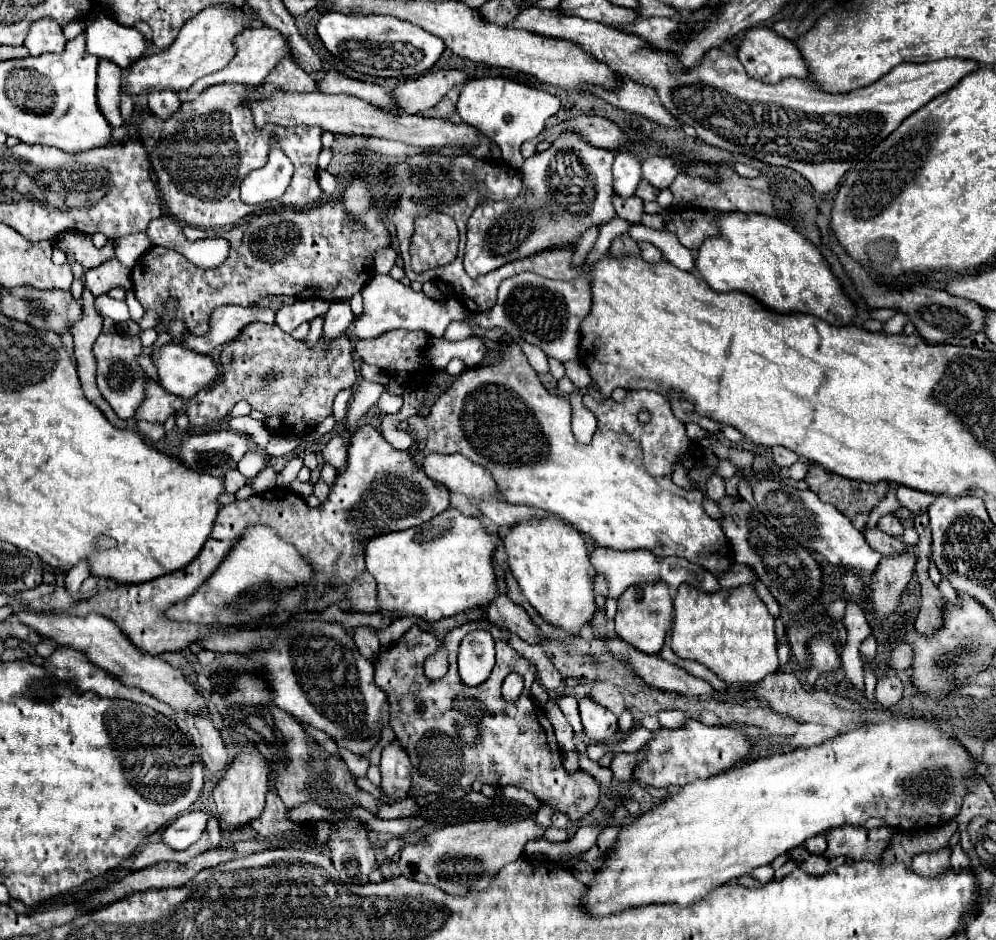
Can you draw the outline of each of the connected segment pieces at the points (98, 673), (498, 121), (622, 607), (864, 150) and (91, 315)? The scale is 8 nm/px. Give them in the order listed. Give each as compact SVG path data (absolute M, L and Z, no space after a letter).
M58 646L46 660L44 660L44 668L48 670L48 672L52 672L58 680L62 680L62 682L74 682L80 690L84 690L84 692L88 692L88 690L92 690L92 692L96 692L96 694L100 694L102 698L124 698L124 700L132 700L132 702L138 702L138 704L146 704L146 706L150 706L150 708L154 708L154 710L164 710L164 714L172 714L174 716L174 710L170 708L170 706L166 706L164 702L160 702L160 700L154 700L152 696L146 696L146 692L138 692L138 688L128 688L128 686L124 686L124 684L120 684L114 676L110 676L108 672L104 672L104 670L100 670L100 668L96 668L96 666L90 666L90 662L86 662L86 656L82 654L82 652L78 652L78 650L74 650L74 648L66 648L66 646Z
M490 76L468 80L458 98L456 110L466 124L478 126L484 136L492 138L500 146L502 158L510 168L520 170L524 162L520 154L522 142L538 138L538 134L546 126L546 120L560 110L560 100L544 90L530 88L502 76Z
M664 582L656 584L642 584L642 586L630 586L620 598L618 598L618 612L616 612L616 636L636 650L644 654L660 654L666 634L672 630L672 598L670 588Z
M524 8L518 12L518 16L510 22L510 26L520 30L530 30L532 34L546 34L550 38L566 38L570 42L578 42L582 50L588 54L594 54L594 58L600 58L600 62L606 62L612 70L616 70L622 76L628 76L636 82L642 82L644 86L650 86L656 90L660 102L668 112L672 112L676 118L680 118L684 124L692 126L700 140L704 140L710 146L746 154L750 158L762 160L766 164L774 166L786 166L796 172L800 172L816 192L828 194L832 192L842 176L850 170L850 166L856 160L866 158L890 132L894 132L900 122L914 114L918 108L922 108L926 102L930 102L934 96L950 90L954 84L958 84L966 74L974 72L978 66L970 60L936 60L928 64L900 64L892 68L886 76L882 76L878 82L858 88L846 94L826 94L816 90L808 80L800 78L784 78L778 84L766 84L750 78L744 70L744 66L738 62L736 54L726 48L712 48L702 64L690 72L670 72L670 54L652 50L644 44L642 38L634 34L620 32L616 28L610 28L600 22L582 20L576 16L562 16L556 10L540 10L540 8Z
M84 284L84 298L82 298L82 306L84 306L84 316L82 320L78 320L72 326L72 336L74 336L74 358L78 364L78 374L80 374L80 382L82 382L82 390L86 394L86 398L90 402L94 402L104 414L106 418L118 426L124 428L126 422L120 420L114 410L110 408L110 404L102 398L102 394L98 392L96 384L94 384L94 376L96 376L96 360L92 354L92 344L96 342L96 338L102 332L102 316L98 314L98 310L94 308L94 294L88 290L88 286Z

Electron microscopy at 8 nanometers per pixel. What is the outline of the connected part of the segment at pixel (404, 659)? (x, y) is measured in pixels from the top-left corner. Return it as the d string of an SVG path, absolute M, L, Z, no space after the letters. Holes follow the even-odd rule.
M488 620L468 622L466 634L474 630L488 630L496 642L496 666L488 680L474 688L462 684L456 660L450 656L444 678L428 680L424 676L424 660L436 652L438 642L434 636L420 630L414 634L406 632L376 658L376 684L388 694L392 730L412 762L410 794L424 796L444 788L468 788L476 780L490 786L520 786L532 792L538 800L548 802L554 810L566 814L570 820L580 820L596 808L600 784L582 770L572 776L564 770L562 750L558 748L552 726L530 698L536 666L514 652L514 648L508 644L506 630L502 630L502 640L500 628ZM510 672L524 678L524 690L516 702L506 702L502 696L502 682ZM464 722L480 728L482 736L476 746L462 746L460 738L456 736L454 728Z

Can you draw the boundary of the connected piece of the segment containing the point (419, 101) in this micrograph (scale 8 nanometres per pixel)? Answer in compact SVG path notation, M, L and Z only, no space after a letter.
M428 70L426 74L416 74L398 84L392 94L402 112L422 114L424 110L436 106L450 88L464 80L466 74L462 70Z

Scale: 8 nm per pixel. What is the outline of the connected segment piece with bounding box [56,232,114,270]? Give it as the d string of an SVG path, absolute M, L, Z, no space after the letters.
M64 232L58 236L56 246L60 246L64 252L72 252L76 256L76 262L84 266L84 270L96 268L102 262L114 258L114 240L108 240L100 250L94 248L92 240L88 234L78 234L78 232Z

